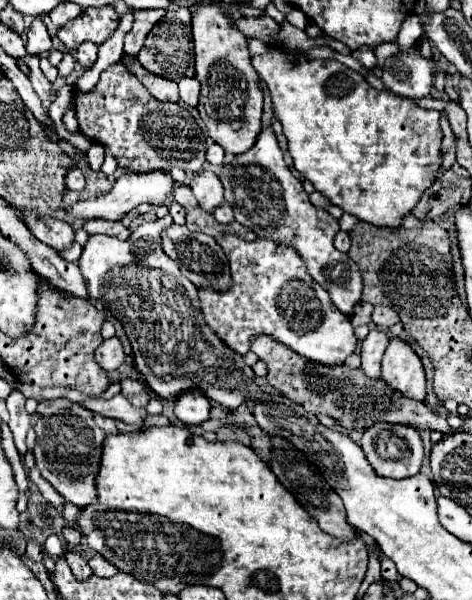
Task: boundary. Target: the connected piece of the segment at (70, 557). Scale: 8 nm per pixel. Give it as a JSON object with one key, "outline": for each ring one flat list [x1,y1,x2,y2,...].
{"outline":[[68,552,68,554,66,554,66,562,68,562,72,574,76,576,76,580,88,580,88,578,92,576,92,570,90,570,88,562,86,562,80,554]]}

